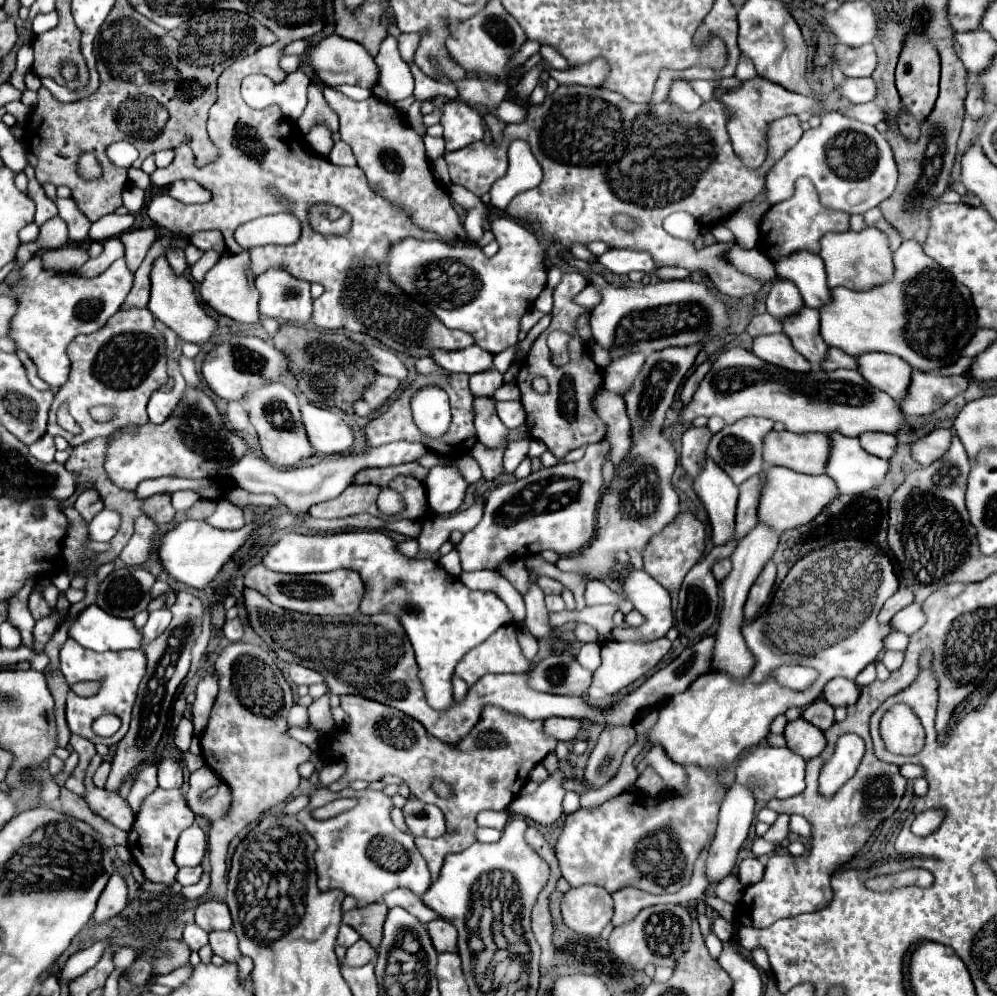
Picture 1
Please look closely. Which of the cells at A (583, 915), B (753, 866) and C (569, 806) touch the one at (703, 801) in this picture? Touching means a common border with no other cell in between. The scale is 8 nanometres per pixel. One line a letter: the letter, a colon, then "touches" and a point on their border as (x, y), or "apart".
A: touches (593, 884)
B: apart
C: touches (573, 812)

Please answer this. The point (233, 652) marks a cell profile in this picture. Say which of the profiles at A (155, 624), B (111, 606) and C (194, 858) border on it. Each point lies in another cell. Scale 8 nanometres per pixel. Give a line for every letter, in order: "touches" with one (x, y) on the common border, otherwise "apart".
A: apart
B: apart
C: touches (206, 840)

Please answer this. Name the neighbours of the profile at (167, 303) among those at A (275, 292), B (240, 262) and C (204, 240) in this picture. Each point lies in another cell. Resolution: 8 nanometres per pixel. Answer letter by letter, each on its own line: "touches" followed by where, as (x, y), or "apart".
A: apart
B: touches (199, 300)
C: apart

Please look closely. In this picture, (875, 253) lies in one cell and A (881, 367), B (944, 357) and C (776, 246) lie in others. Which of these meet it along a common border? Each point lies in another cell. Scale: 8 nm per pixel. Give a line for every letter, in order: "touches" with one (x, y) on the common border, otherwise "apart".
A: apart
B: touches (870, 287)
C: touches (828, 233)

